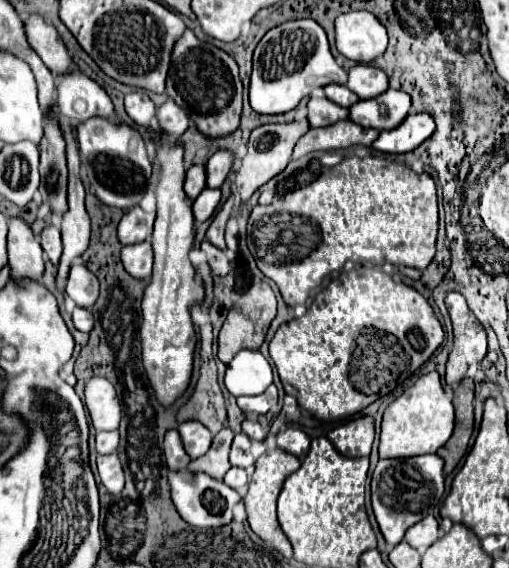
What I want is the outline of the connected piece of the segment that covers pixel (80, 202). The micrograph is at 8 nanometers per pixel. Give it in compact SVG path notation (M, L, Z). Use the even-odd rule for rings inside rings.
M61 124L67 140L67 164L69 164L69 190L67 190L67 212L61 220L61 236L63 236L63 256L59 262L59 272L55 278L57 288L65 294L65 282L71 268L71 262L81 256L89 248L91 236L91 218L85 210L85 188L79 176L79 150L73 140L71 128Z

